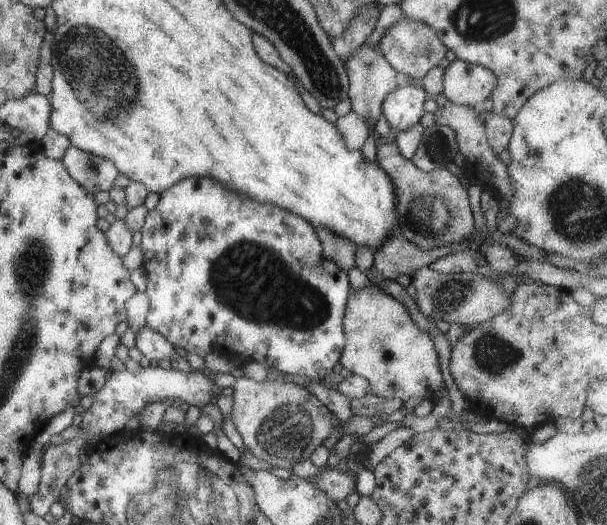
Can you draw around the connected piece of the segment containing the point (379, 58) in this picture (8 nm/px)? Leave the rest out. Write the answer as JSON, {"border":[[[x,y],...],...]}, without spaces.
{"border":[[[364,45],[354,49],[347,60],[343,61],[343,64],[349,77],[351,109],[364,119],[371,119],[371,125],[374,129],[377,119],[383,113],[382,102],[384,97],[398,87],[396,83],[397,71],[377,48],[369,48]]]}

